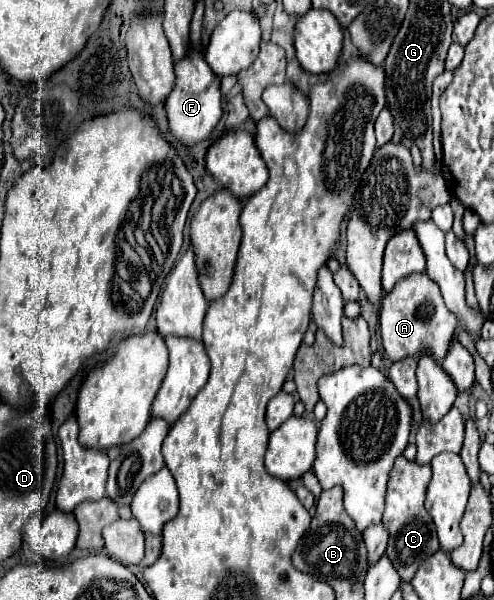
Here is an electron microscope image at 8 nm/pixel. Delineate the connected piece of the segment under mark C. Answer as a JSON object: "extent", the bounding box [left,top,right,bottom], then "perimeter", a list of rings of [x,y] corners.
{"extent":[383,455,439,581],"perimeter":[[[399,455],[393,463],[389,483],[387,483],[387,493],[385,493],[385,513],[383,513],[383,523],[389,527],[389,545],[387,545],[387,555],[397,567],[397,573],[401,579],[411,581],[415,575],[417,567],[433,553],[437,553],[439,539],[437,539],[437,529],[431,519],[431,515],[425,511],[423,501],[425,501],[425,489],[431,479],[431,465],[417,465],[415,461],[405,459]]]}

